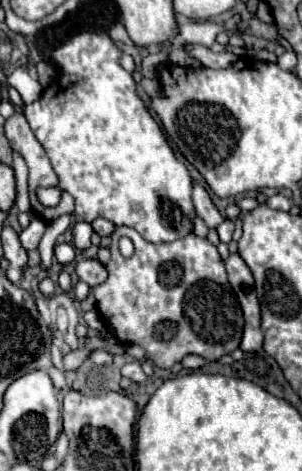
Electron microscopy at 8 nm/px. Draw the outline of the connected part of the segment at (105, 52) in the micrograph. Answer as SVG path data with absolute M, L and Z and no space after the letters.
M81 32L77 36L73 36L71 40L67 40L63 46L59 46L55 52L53 52L53 64L57 66L59 74L57 78L43 90L43 94L27 104L23 108L23 114L33 130L33 134L37 136L37 140L43 144L57 176L59 176L59 184L63 190L67 190L73 198L75 198L75 220L79 222L93 222L95 218L105 218L109 222L113 222L115 226L131 226L135 228L147 242L153 242L153 244L161 244L161 242L175 242L177 238L185 238L185 234L191 234L193 232L193 220L195 220L195 208L193 208L193 198L191 198L191 192L193 192L193 182L191 182L191 176L185 168L185 164L181 160L177 160L175 152L171 150L167 138L163 136L163 130L161 126L153 120L153 116L149 114L147 106L143 104L143 100L137 96L137 84L133 80L133 76L129 72L125 72L121 66L119 66L119 56L121 52L115 48L113 40L107 36L107 34L97 34L97 32Z

